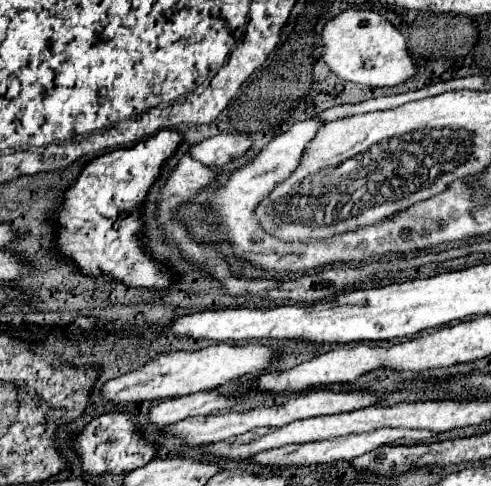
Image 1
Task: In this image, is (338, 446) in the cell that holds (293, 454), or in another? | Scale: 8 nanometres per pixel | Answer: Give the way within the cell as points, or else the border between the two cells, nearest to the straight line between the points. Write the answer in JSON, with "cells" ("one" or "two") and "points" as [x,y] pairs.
{"cells":"one","points":[[323,447]]}

